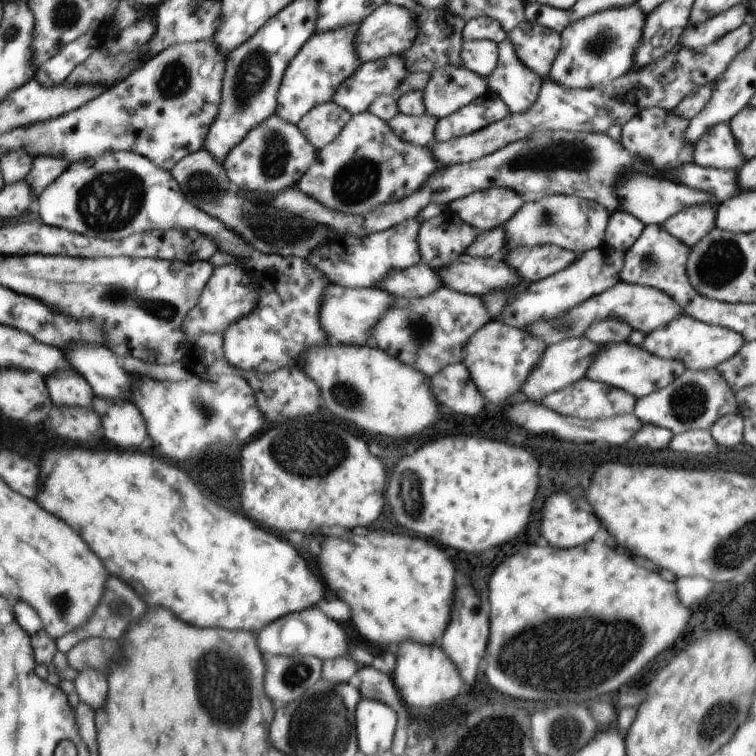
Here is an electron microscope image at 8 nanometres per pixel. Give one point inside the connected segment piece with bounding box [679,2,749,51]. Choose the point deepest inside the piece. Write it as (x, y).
(697, 37)

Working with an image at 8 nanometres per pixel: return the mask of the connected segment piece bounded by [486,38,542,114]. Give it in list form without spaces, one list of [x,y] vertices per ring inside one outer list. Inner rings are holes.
[[[506,38],[497,46],[499,62],[487,76],[486,84],[508,105],[509,113],[528,113],[540,94],[542,77],[520,61],[510,39]]]

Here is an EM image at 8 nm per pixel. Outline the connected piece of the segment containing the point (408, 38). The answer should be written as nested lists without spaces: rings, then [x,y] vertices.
[[[387,2],[381,4],[359,24],[356,50],[360,54],[361,63],[379,60],[383,56],[401,54],[411,46],[413,39],[417,36],[417,22],[413,18],[413,14],[405,6],[395,6],[395,4]]]

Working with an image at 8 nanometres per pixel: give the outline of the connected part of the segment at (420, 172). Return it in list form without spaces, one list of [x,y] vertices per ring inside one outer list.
[[[363,111],[350,115],[339,134],[320,148],[319,156],[295,187],[329,210],[361,217],[376,206],[399,202],[413,194],[441,168],[429,148],[397,138],[385,121]]]

